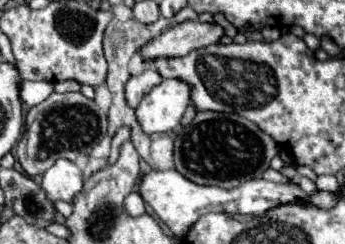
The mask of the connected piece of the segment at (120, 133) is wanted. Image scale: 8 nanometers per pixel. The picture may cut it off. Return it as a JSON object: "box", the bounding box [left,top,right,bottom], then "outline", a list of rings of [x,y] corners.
{"box":[109,126,131,166],"outline":[[[123,126],[123,128],[119,128],[119,130],[115,132],[113,142],[111,142],[111,154],[109,154],[109,164],[111,164],[111,166],[113,166],[113,162],[117,162],[117,158],[119,158],[119,146],[121,146],[121,142],[129,140],[129,136],[131,136],[131,130],[129,130],[127,126]]]}

